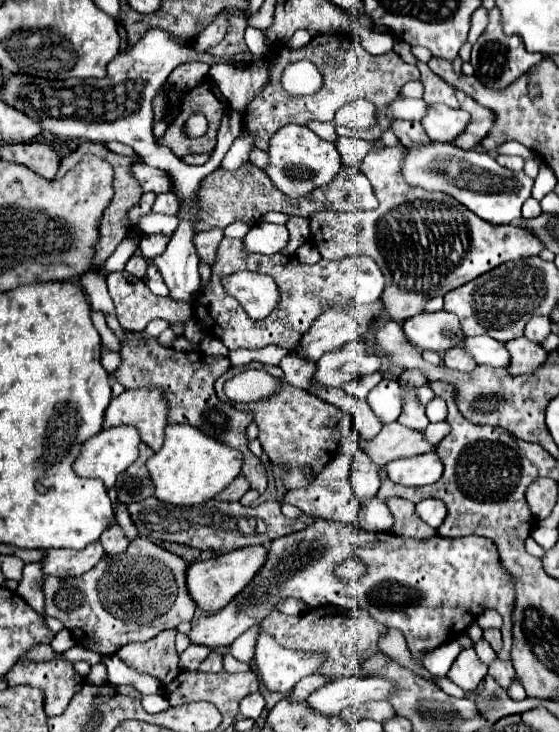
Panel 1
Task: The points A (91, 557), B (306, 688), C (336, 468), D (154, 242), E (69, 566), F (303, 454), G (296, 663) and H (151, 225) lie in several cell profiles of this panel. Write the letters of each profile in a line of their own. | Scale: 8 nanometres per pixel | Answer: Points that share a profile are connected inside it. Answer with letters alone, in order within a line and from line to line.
A E
B
C
D
F
G
H

